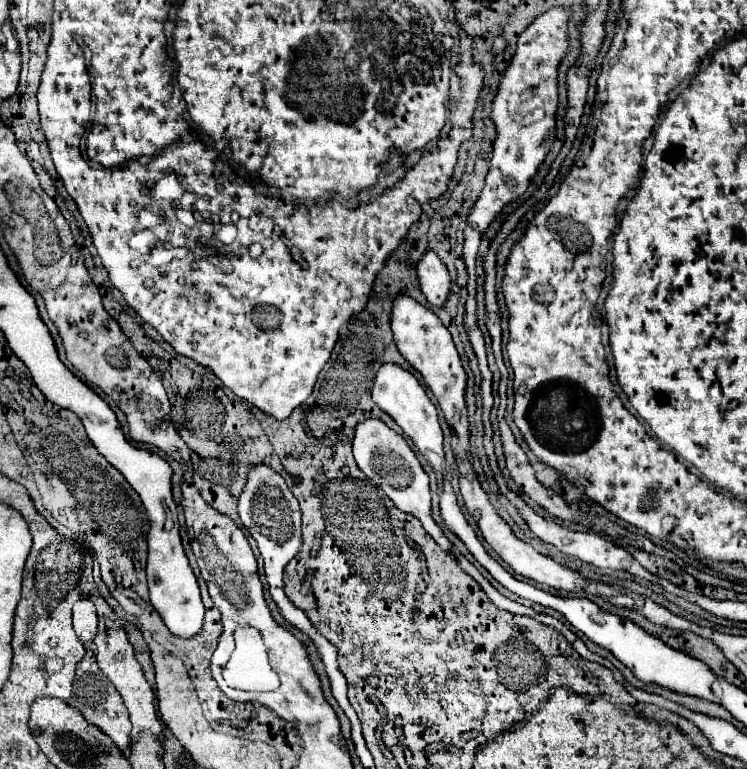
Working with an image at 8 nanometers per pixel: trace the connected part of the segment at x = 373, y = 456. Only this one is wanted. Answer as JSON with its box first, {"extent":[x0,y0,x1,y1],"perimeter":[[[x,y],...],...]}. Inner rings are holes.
{"extent":[354,419,452,553],"perimeter":[[[366,419],[366,421],[362,421],[356,427],[356,435],[354,435],[354,459],[356,459],[358,467],[360,467],[360,471],[366,473],[374,481],[374,485],[378,485],[400,511],[410,513],[416,519],[420,519],[420,523],[424,525],[426,533],[442,549],[446,549],[446,551],[452,553],[452,543],[446,539],[446,535],[442,533],[442,529],[432,519],[432,505],[430,505],[432,497],[430,497],[428,475],[422,469],[420,461],[416,459],[414,451],[410,449],[410,445],[406,443],[404,437],[400,437],[398,433],[394,433],[380,419]]]}

